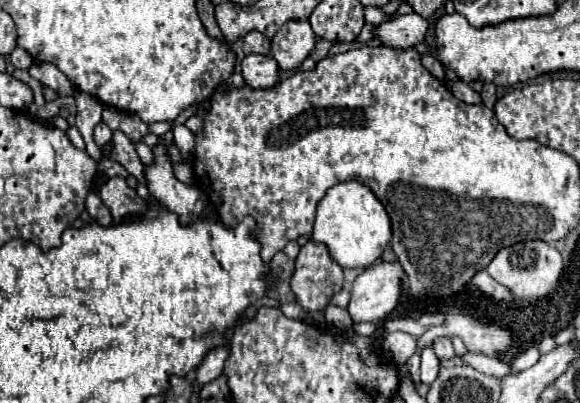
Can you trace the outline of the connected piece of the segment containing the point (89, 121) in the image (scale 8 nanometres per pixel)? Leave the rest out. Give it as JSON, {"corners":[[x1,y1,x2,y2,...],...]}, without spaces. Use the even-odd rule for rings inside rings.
{"corners":[[75,91,75,103,77,103,75,127,79,129,79,133,81,133,81,137,87,145,85,151,97,161,97,159,101,159,101,149,93,141,93,127,101,121,103,105,97,97,93,97,89,93,83,93,83,91]]}

